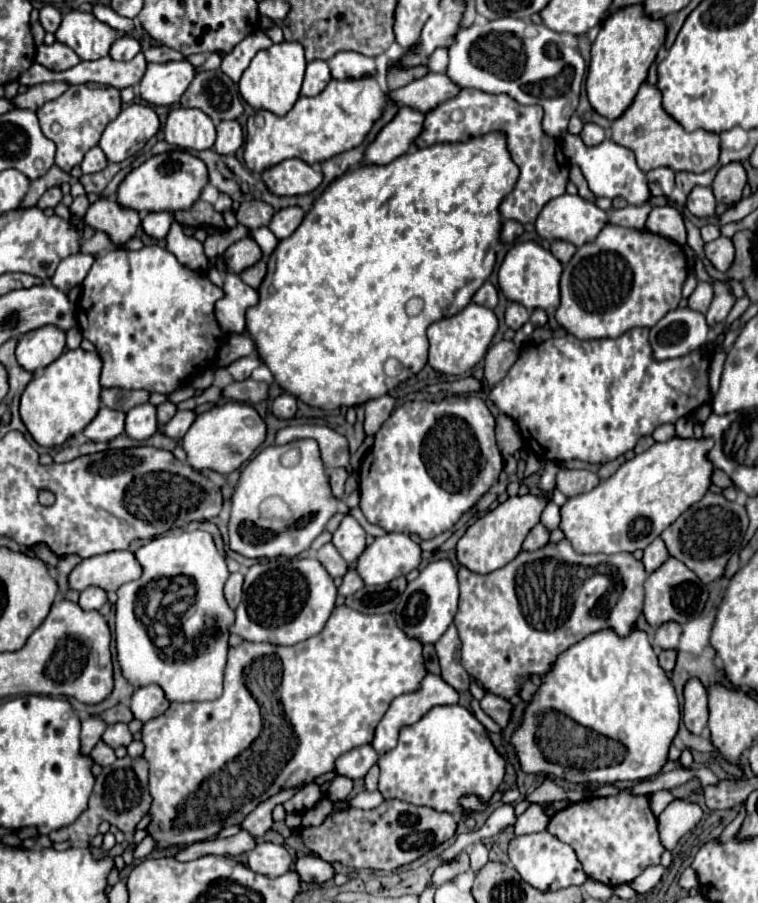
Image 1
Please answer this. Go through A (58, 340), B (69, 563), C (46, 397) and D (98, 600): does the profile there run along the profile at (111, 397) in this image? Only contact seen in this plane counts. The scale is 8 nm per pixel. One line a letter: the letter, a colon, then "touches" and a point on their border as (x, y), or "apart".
A: apart
B: apart
C: touches (100, 396)
D: apart

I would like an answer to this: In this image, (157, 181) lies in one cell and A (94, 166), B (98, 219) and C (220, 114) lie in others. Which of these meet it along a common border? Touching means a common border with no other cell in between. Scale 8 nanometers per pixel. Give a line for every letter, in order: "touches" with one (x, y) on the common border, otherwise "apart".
A: apart
B: touches (127, 207)
C: apart

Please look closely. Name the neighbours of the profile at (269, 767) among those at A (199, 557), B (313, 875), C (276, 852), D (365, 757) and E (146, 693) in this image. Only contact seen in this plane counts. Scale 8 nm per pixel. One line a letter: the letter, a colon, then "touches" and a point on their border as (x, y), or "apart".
A: touches (222, 686)
B: apart
C: apart
D: touches (347, 751)
E: touches (159, 715)

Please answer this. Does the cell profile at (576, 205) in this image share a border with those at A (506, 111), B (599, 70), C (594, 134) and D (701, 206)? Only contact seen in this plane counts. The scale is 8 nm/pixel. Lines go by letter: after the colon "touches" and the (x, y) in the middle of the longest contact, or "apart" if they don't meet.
A: touches (545, 204)
B: apart
C: apart
D: apart

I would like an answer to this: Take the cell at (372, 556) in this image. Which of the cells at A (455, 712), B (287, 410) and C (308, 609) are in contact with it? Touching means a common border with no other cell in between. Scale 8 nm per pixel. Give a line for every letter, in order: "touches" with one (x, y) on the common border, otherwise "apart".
A: apart
B: apart
C: apart

